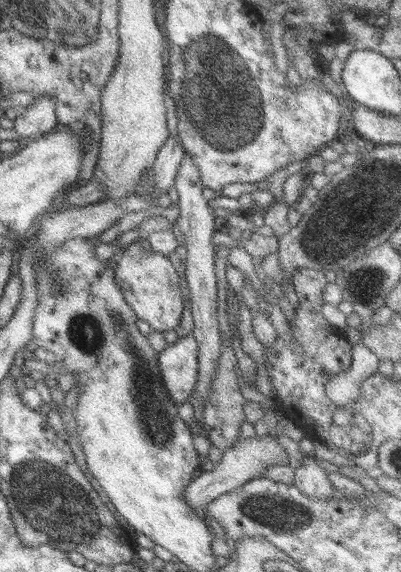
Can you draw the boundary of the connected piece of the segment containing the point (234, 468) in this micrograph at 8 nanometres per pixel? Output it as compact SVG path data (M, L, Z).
M264 435L247 439L239 438L229 449L222 452L219 461L213 464L212 470L197 472L194 475L191 483L183 492L183 498L193 513L201 515L205 506L217 496L243 486L249 480L264 476L268 466L286 464L288 464L287 453L285 453L285 449L281 448L275 437L270 438L268 435Z

